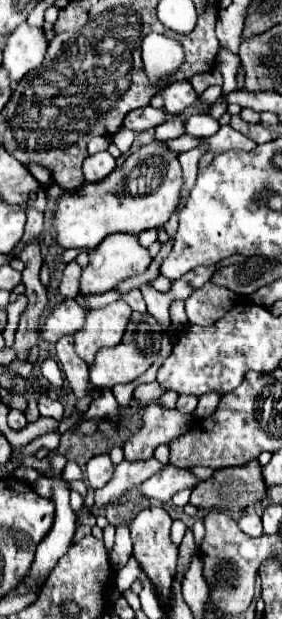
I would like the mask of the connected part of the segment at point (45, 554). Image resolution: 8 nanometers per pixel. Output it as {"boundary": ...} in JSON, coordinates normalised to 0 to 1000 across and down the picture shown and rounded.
{"boundary":[[[174,727],[167,733],[174,743],[174,772],[188,775],[188,814],[195,814],[195,843],[188,853],[174,856],[174,863],[138,876],[131,882],[131,898],[110,911],[110,921],[96,924],[96,931],[82,934],[82,940],[96,940],[96,934],[110,934],[110,927],[167,927],[202,914],[209,901],[238,895],[238,889],[259,879],[259,863],[266,863],[266,827],[252,824],[245,814],[245,788],[230,782],[230,775],[202,766],[223,759],[223,753],[238,750],[230,737],[209,733],[202,727]]]}

